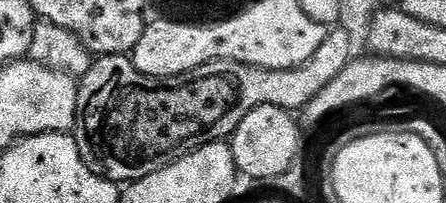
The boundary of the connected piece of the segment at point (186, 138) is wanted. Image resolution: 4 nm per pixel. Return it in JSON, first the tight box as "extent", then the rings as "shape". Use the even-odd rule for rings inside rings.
{"extent":[74,27,352,182],"shape":[[[341,27],[329,31],[314,58],[290,70],[266,70],[233,60],[215,60],[187,72],[185,76],[157,78],[139,72],[131,55],[102,56],[93,59],[88,73],[79,77],[77,110],[80,115],[76,117],[74,135],[86,166],[90,166],[94,174],[113,182],[141,180],[146,174],[154,174],[154,170],[165,168],[215,140],[227,141],[232,132],[238,130],[238,122],[242,122],[250,110],[258,110],[258,106],[278,106],[287,112],[299,113],[314,98],[318,98],[318,94],[322,94],[322,90],[326,90],[326,86],[342,74],[342,70],[346,70],[352,59],[352,39]],[[85,112],[92,112],[89,120],[84,117]]]}

